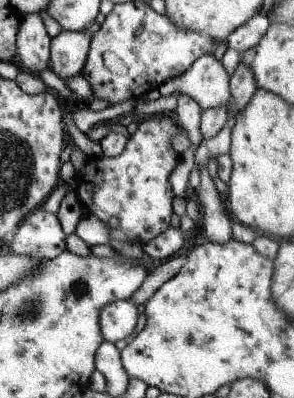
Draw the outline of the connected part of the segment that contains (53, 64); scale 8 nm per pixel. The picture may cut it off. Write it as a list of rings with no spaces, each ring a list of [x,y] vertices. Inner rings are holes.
[[[94,26],[87,27],[78,32],[60,31],[49,40],[49,66],[58,78],[80,74],[91,36],[96,32],[92,30]]]

